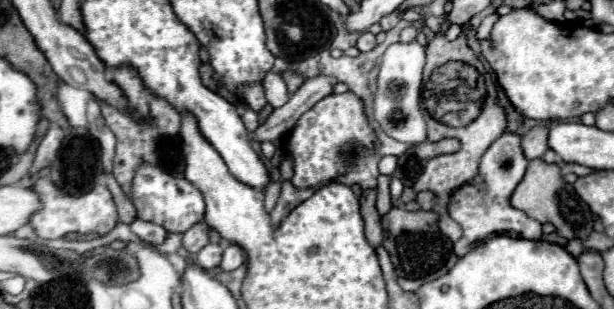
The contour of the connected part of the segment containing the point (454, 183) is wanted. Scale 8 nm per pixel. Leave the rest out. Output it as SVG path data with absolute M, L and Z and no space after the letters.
M475 58L470 64L480 73L484 73L483 76L485 77L487 96L482 106L482 112L480 112L480 116L478 116L474 122L470 122L470 124L464 126L464 128L452 128L452 126L446 126L446 124L442 124L440 120L432 118L432 116L426 112L424 118L426 118L426 122L428 122L428 140L458 138L460 144L462 144L462 148L460 148L456 154L442 154L442 156L432 158L432 160L426 164L422 176L420 176L420 178L416 180L416 184L412 186L414 192L430 190L430 192L434 194L436 200L434 200L434 208L432 208L432 212L438 214L438 228L440 228L440 232L446 234L452 242L456 242L456 240L462 236L462 230L460 230L458 224L454 224L454 222L450 220L450 216L448 216L448 210L446 210L448 198L450 198L450 194L452 194L456 188L460 188L466 180L470 180L470 176L474 176L474 172L478 172L478 160L480 160L482 154L488 150L488 146L490 146L500 134L504 134L504 130L506 130L504 110L498 106L496 101L497 91L494 88L497 88L497 83L496 81L492 81L495 80L494 76L487 70L483 60Z

